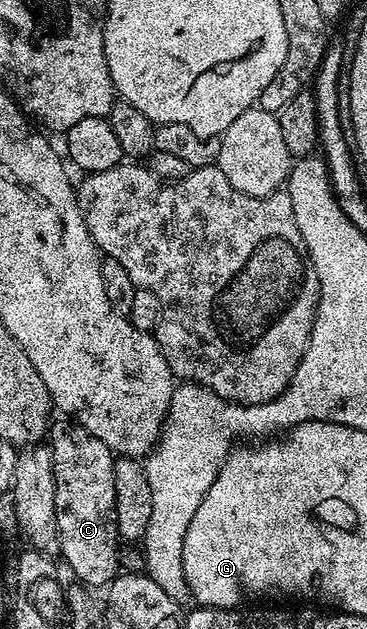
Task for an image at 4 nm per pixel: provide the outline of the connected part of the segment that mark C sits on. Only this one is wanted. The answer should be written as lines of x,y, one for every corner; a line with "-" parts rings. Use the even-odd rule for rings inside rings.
62,418
48,433
48,447
56,478
56,526
60,556
74,571
73,579
91,589
105,589
119,575
118,523
116,522
115,453
100,438

